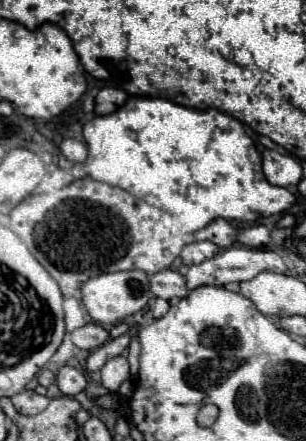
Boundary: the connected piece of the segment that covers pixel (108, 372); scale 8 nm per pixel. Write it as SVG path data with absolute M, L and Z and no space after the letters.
M119 355L119 357L113 357L109 359L103 369L101 369L101 383L103 387L109 391L109 393L115 393L123 381L129 379L129 363L127 363L127 357Z

